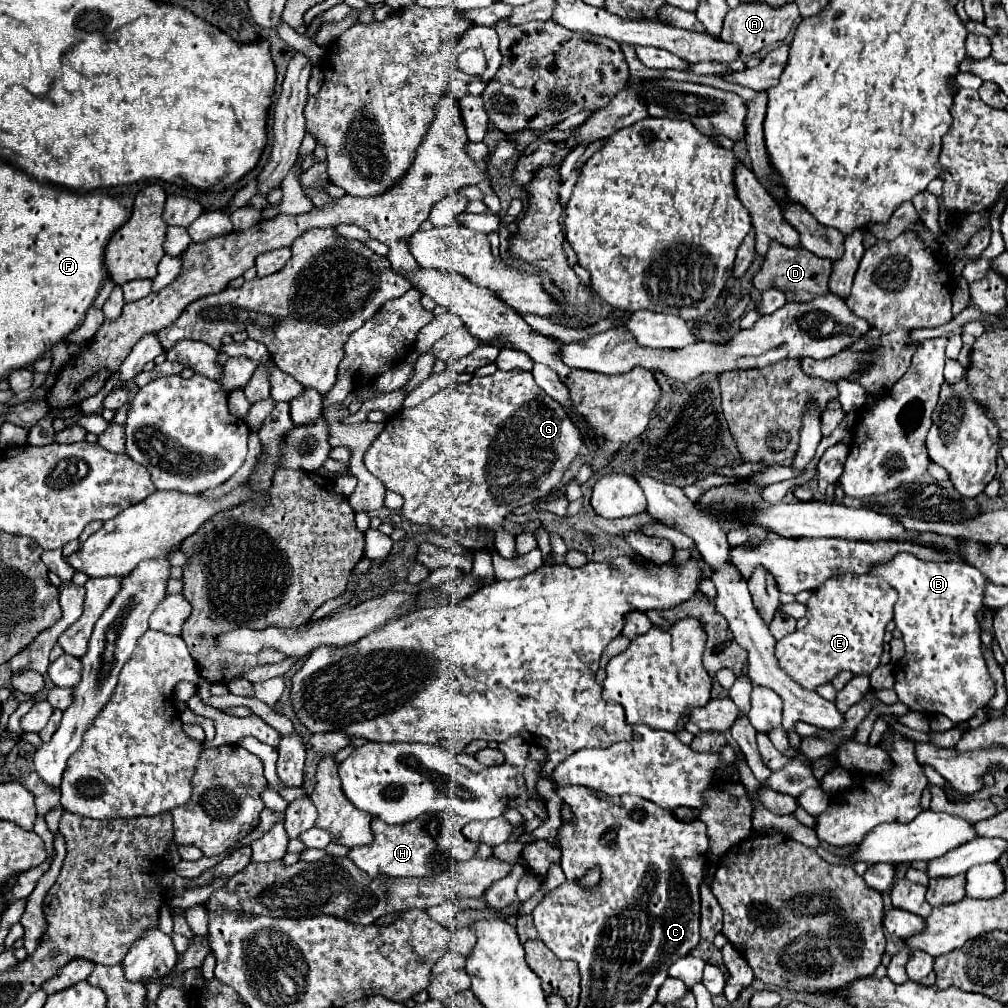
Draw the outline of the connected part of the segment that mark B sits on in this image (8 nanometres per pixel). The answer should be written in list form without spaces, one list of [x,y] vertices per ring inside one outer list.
[[[907,553],[895,555],[891,563],[877,563],[867,575],[887,579],[899,593],[895,623],[903,633],[905,655],[895,665],[895,691],[903,695],[901,701],[911,711],[945,715],[955,725],[969,721],[995,695],[993,679],[983,661],[981,625],[977,621],[987,579],[967,563],[923,563]]]

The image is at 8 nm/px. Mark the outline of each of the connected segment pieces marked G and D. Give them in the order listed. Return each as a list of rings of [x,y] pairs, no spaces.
[[[497,369],[493,375],[487,375],[487,377],[473,377],[471,381],[467,383],[451,383],[449,387],[445,387],[443,391],[431,395],[429,399],[425,399],[423,403],[419,403],[419,407],[411,407],[411,409],[403,409],[399,413],[393,413],[387,417],[385,421],[385,429],[377,435],[377,439],[373,441],[373,445],[367,449],[363,461],[365,461],[365,467],[371,475],[375,475],[387,491],[395,491],[399,493],[405,503],[403,503],[403,515],[411,521],[411,523],[417,523],[417,525],[427,525],[427,527],[433,527],[433,529],[453,529],[453,531],[459,531],[459,529],[471,529],[471,527],[491,527],[495,529],[495,545],[497,545],[497,553],[505,559],[511,559],[513,557],[513,551],[515,551],[515,543],[513,543],[513,535],[507,533],[503,529],[503,517],[511,511],[515,511],[517,507],[523,507],[539,497],[547,497],[563,479],[563,473],[565,469],[569,467],[569,463],[577,457],[579,453],[579,447],[581,447],[581,439],[579,439],[579,431],[577,427],[573,425],[573,421],[569,419],[569,415],[563,411],[563,407],[551,399],[549,395],[545,395],[545,391],[539,391],[539,385],[535,383],[533,375],[529,371],[521,371],[521,369],[513,369],[513,371],[501,371]]]
[[[771,243],[767,255],[765,255],[765,263],[761,267],[761,271],[753,277],[753,285],[759,291],[765,289],[779,289],[785,293],[787,301],[797,301],[797,303],[809,303],[811,299],[819,297],[819,295],[827,295],[829,287],[827,287],[827,279],[831,275],[831,267],[833,261],[825,259],[825,257],[817,257],[815,253],[807,251],[805,247],[783,247],[781,243]]]

